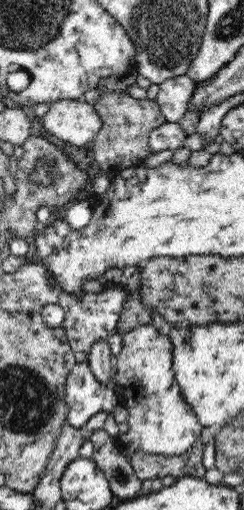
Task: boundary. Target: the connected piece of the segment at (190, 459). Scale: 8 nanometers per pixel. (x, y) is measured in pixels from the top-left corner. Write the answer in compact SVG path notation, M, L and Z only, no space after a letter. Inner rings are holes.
M197 442L181 456L152 455L137 451L129 456L129 459L135 476L142 481L159 481L165 476L174 476L177 479L192 476L203 479L206 473L201 463L203 451L204 446Z

